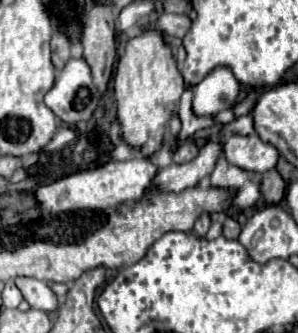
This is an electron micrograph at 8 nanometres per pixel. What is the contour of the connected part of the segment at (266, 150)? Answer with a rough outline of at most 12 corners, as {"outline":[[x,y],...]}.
{"outline":[[228,135],[228,163],[266,173],[280,153],[260,135]]}

